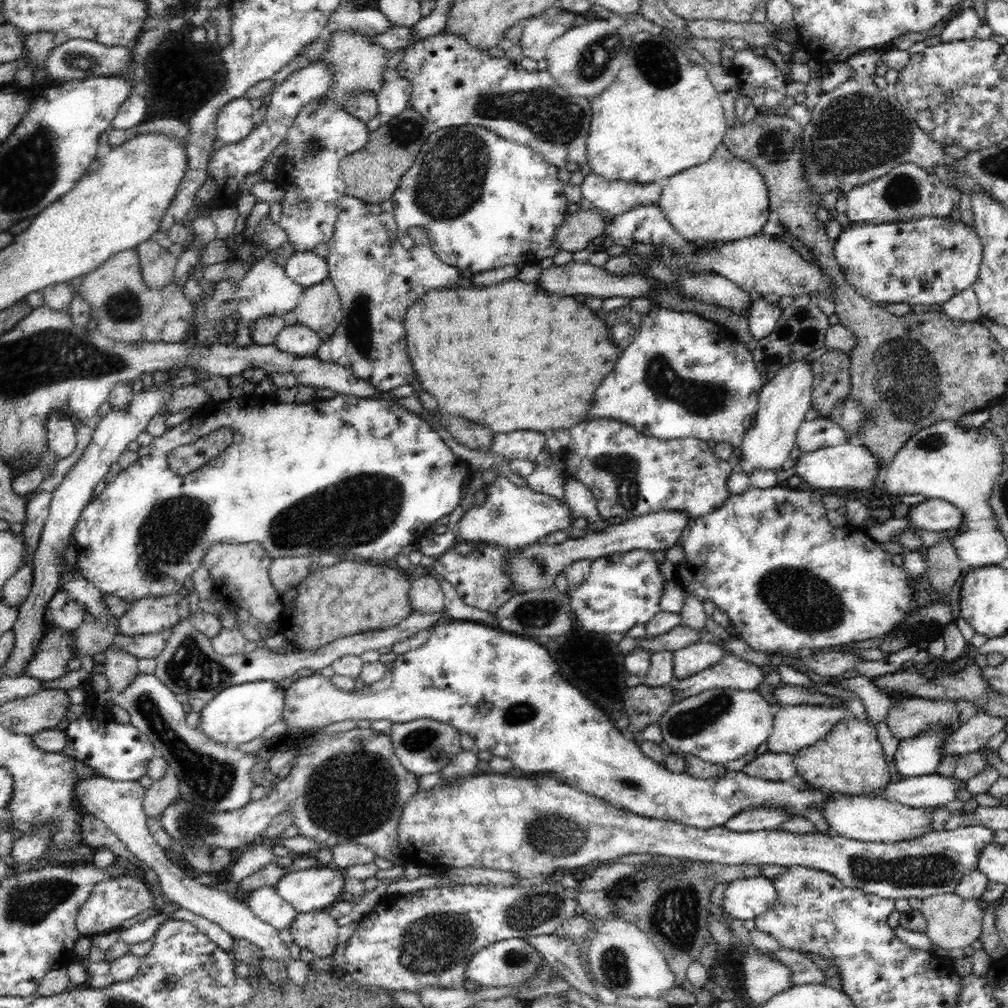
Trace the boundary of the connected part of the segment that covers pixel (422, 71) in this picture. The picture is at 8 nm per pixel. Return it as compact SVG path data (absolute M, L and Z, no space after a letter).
M444 32L434 36L428 36L428 38L416 41L413 45L407 47L404 57L397 64L396 70L399 72L399 76L412 83L411 102L409 104L418 114L421 114L425 118L425 121L432 127L432 131L439 128L446 128L447 126L478 125L510 142L514 141L518 144L529 146L532 151L540 154L546 163L558 168L565 168L570 173L582 170L582 167L588 163L587 138L592 120L590 99L568 93L564 87L556 84L556 81L547 70L529 72L521 67L520 63L514 63L512 61L510 61L508 69L508 62L504 62L504 57L490 57L488 51L472 48L472 45L468 45L468 41L464 41L464 38L458 37L454 33Z

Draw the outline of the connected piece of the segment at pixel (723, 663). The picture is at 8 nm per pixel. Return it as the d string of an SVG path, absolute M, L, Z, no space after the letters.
M725 655L711 668L683 680L673 679L670 686L675 689L676 696L674 697L679 701L715 687L758 691L764 677L762 669L754 664L738 656Z

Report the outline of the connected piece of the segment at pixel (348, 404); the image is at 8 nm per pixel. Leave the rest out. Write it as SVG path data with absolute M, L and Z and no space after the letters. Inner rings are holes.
M338 393L332 400L324 400L324 406L318 404L272 404L262 406L264 400L260 395L242 394L242 396L229 401L210 402L204 407L204 418L195 415L184 420L180 425L169 428L162 436L154 437L150 442L150 454L141 456L131 466L122 469L115 480L106 484L98 498L88 501L82 510L71 536L76 540L75 547L78 553L78 567L81 573L98 587L103 593L126 599L131 603L138 598L153 595L178 594L184 580L203 564L205 551L218 542L249 543L259 542L272 558L289 556L313 556L334 554L338 558L345 554L356 554L363 560L392 559L400 553L404 546L418 543L432 522L443 516L453 516L456 508L460 506L462 496L462 482L468 474L468 464L456 456L448 444L444 443L438 432L428 425L420 415L411 413L406 408L390 399L366 399L358 396ZM220 427L230 429L232 444L223 452L214 455L205 466L196 469L187 475L176 475L167 463L167 455L176 448L193 444L199 438L218 430Z

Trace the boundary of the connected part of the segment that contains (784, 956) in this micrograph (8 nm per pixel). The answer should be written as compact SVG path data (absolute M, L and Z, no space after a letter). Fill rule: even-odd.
M780 949L770 955L792 969L792 984L805 985L824 982L824 970L821 970L810 957L800 954L800 951Z

